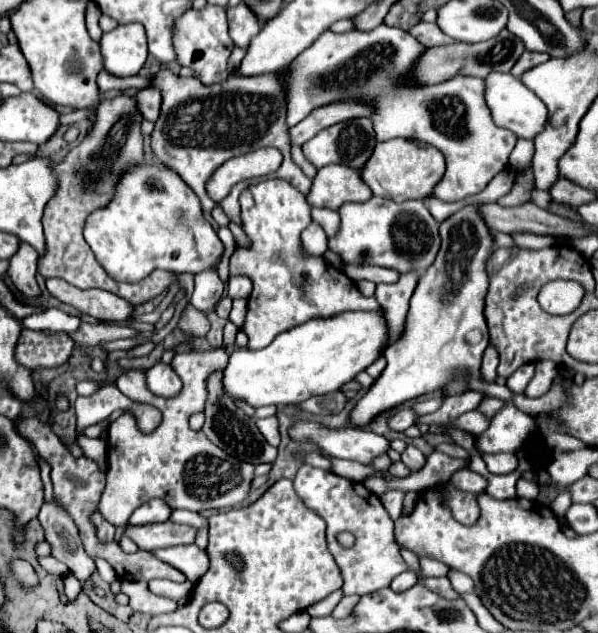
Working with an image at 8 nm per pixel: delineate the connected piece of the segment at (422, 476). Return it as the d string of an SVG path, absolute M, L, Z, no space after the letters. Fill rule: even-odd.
M434 451L426 461L425 466L417 473L403 478L403 480L385 480L377 476L369 476L365 486L371 488L375 494L383 494L387 490L405 490L420 492L448 481L457 470L468 466L469 460L454 459L442 452Z

